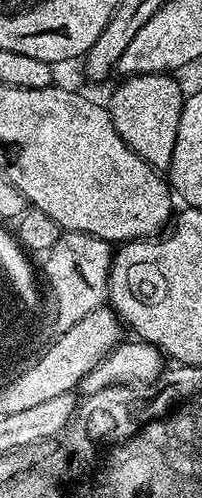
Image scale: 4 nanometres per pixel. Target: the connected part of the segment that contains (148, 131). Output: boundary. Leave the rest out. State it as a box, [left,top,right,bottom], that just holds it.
[107,73,186,169]

